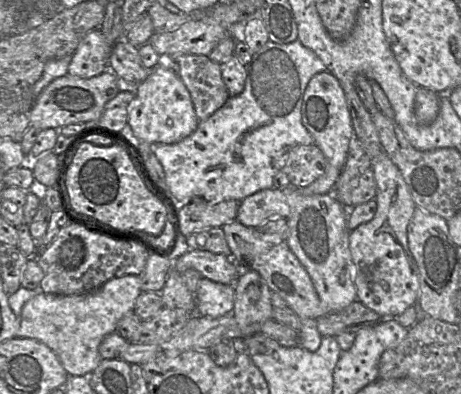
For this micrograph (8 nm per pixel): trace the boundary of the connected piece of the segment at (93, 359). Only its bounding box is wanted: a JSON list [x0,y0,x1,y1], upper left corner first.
[18,275,142,376]

